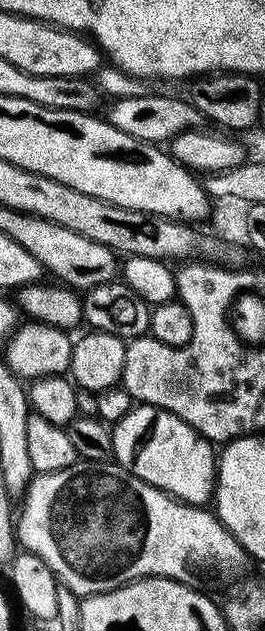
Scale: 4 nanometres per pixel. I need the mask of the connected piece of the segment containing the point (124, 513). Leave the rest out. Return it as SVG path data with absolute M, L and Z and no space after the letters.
M95 460L76 462L59 472L43 472L35 475L29 486L24 489L22 498L22 509L19 512L17 509L16 512L17 543L25 551L31 552L33 556L40 557L54 572L54 579L59 584L68 586L68 590L72 590L80 598L95 596L101 592L111 592L113 588L121 588L123 584L133 584L135 580L144 580L152 576L162 576L165 580L190 582L193 581L192 578L197 574L198 568L202 572L210 572L215 568L222 576L234 576L248 563L246 551L242 549L240 542L218 521L217 515L209 507L186 504L182 500L175 500L166 492L161 492L156 486L136 478L131 474L129 468L117 462L107 462L105 464Z

